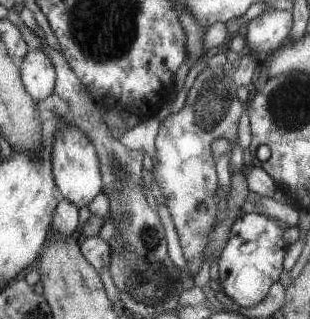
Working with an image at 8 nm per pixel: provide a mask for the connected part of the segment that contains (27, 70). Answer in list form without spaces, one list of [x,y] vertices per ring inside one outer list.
[[[29,50],[20,59],[19,74],[24,89],[37,101],[53,93],[55,69],[42,50]]]

